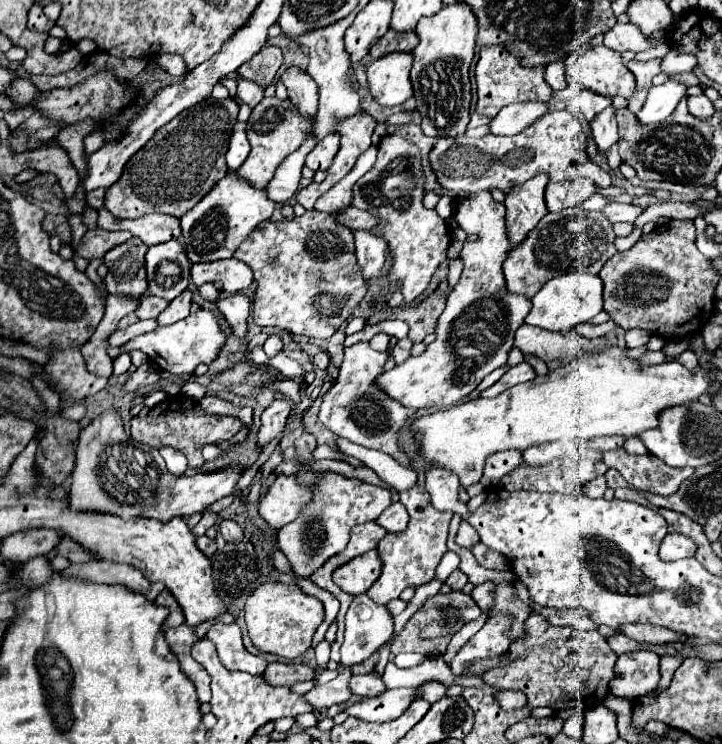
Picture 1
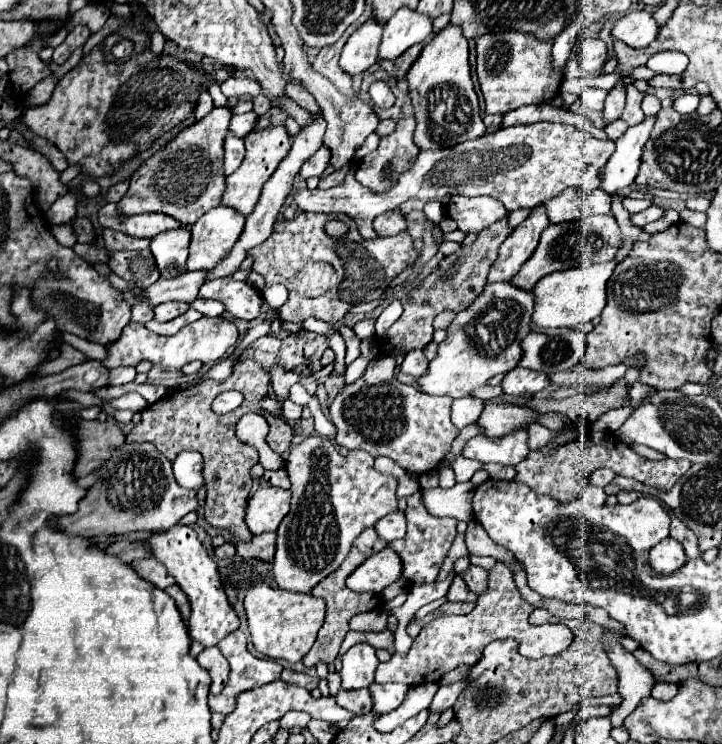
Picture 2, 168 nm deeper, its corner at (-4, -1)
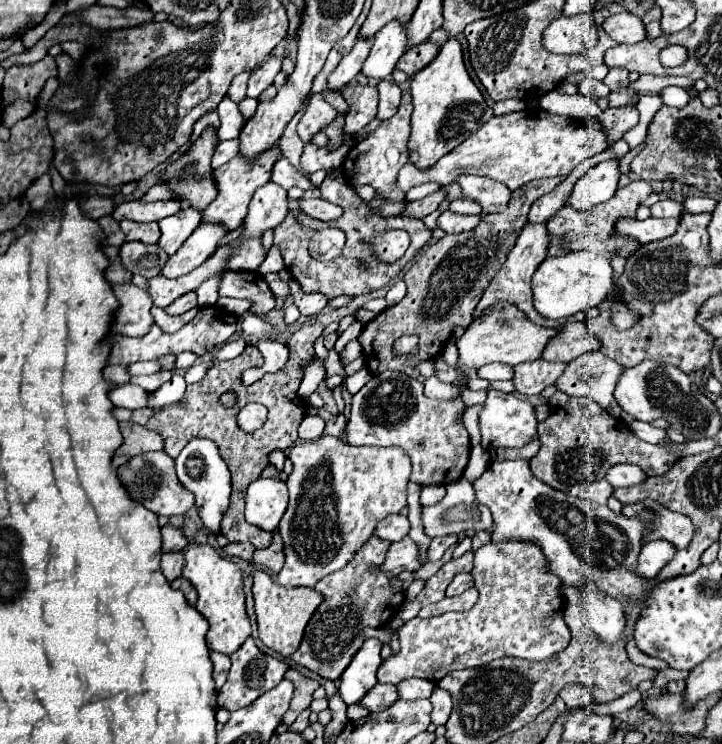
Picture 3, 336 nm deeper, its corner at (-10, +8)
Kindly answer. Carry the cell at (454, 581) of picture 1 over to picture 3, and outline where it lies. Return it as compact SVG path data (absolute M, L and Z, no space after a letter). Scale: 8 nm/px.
M460 573L460 575L456 575L456 577L452 579L452 583L448 585L448 589L446 589L446 595L448 595L448 597L460 595L460 593L464 593L466 589L470 589L472 585L474 585L474 581L472 581L472 575L470 575L470 573Z

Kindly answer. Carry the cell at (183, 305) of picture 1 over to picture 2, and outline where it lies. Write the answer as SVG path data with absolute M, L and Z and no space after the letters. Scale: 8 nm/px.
M188 308L188 310L186 310L186 314L180 314L178 318L170 320L170 322L150 320L150 322L146 322L146 328L148 328L148 330L152 330L152 332L156 332L156 334L162 334L162 336L172 336L172 334L176 334L180 328L184 328L186 324L190 324L190 322L198 320L200 316L202 316L200 312L196 312L196 310Z

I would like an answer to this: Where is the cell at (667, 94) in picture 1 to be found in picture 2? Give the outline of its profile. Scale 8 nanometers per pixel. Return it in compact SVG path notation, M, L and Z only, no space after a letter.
M656 114L646 116L638 126L628 128L626 134L614 142L616 150L602 168L602 184L600 184L602 190L614 194L616 190L630 186L634 182L642 146L650 138L650 130L654 128L656 118L658 118Z

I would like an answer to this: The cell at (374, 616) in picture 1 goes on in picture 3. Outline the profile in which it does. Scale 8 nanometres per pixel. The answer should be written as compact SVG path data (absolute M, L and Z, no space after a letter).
M366 639L360 653L354 655L352 663L342 673L338 693L346 705L360 703L360 699L378 683L376 671L382 663L380 649L382 643L378 639Z

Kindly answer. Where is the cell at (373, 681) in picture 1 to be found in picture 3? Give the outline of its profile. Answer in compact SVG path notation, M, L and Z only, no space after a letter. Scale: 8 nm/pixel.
M404 679L400 685L396 685L400 699L428 699L434 691L434 681L424 679Z

